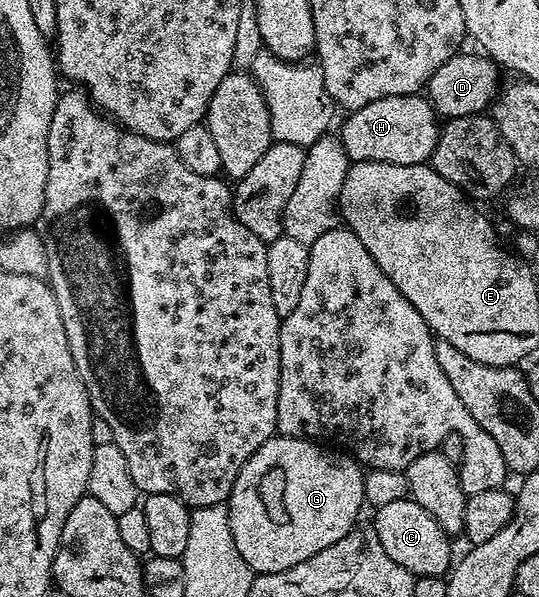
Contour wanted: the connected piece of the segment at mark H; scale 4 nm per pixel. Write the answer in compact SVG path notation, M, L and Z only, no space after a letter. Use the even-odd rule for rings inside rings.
M423 94L395 95L370 101L362 109L347 112L344 124L338 130L340 143L352 163L378 161L390 165L418 165L428 163L442 126L432 104Z

